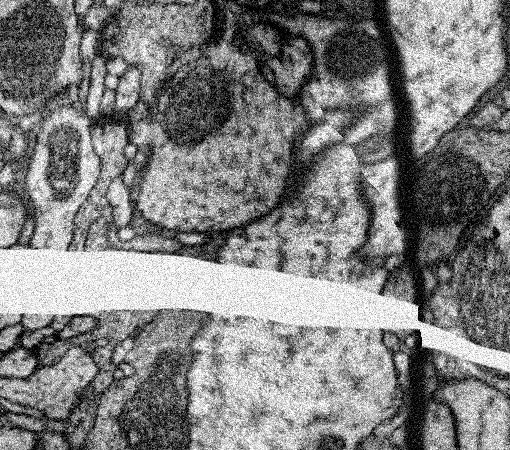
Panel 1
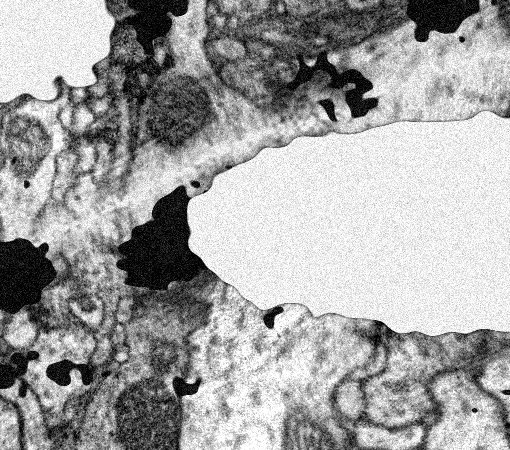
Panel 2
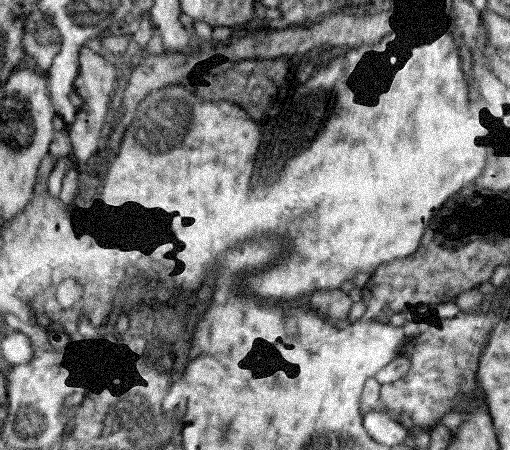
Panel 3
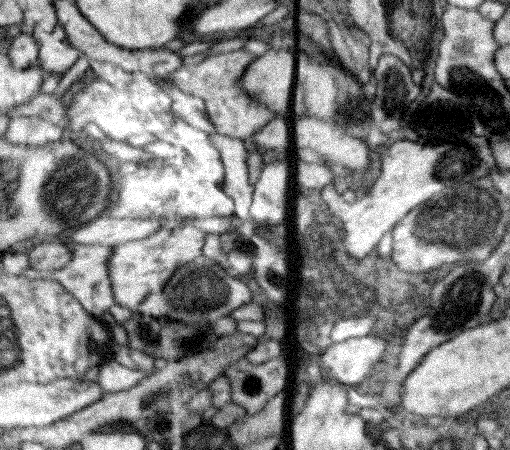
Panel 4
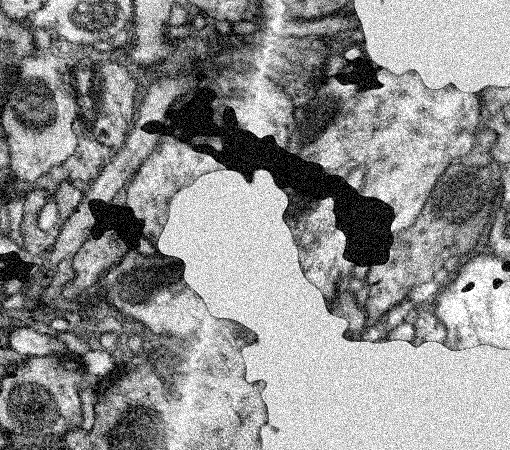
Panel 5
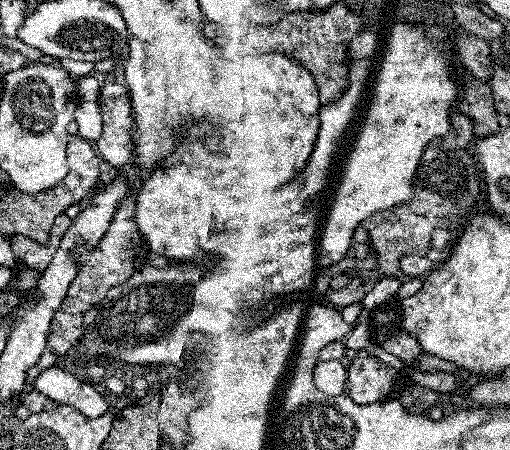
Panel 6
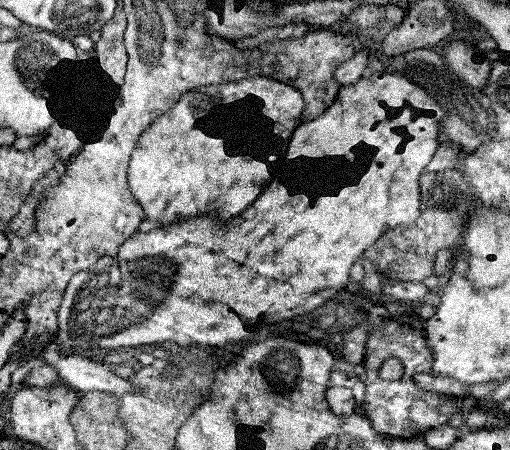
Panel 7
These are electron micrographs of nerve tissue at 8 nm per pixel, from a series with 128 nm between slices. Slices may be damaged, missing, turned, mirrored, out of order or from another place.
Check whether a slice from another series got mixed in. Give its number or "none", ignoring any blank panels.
4

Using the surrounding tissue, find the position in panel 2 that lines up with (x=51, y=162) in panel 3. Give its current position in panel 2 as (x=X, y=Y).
(x=62, y=162)

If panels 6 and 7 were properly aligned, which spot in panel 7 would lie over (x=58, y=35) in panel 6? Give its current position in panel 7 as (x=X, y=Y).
(x=65, y=10)

